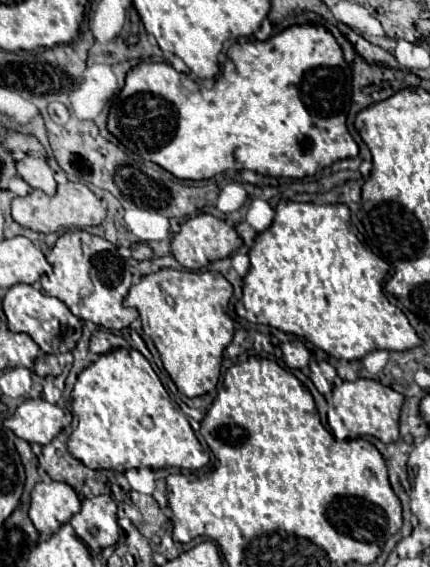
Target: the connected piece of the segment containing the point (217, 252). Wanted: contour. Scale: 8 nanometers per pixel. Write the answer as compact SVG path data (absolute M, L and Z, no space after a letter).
M203 213L203 215L197 215L197 217L193 217L193 219L189 219L181 225L181 231L171 241L171 253L175 255L175 259L183 267L187 267L191 271L199 271L201 267L209 265L211 261L229 257L241 245L243 245L243 241L241 241L241 237L237 235L237 231L233 227L229 227L225 221L221 221L213 215Z

